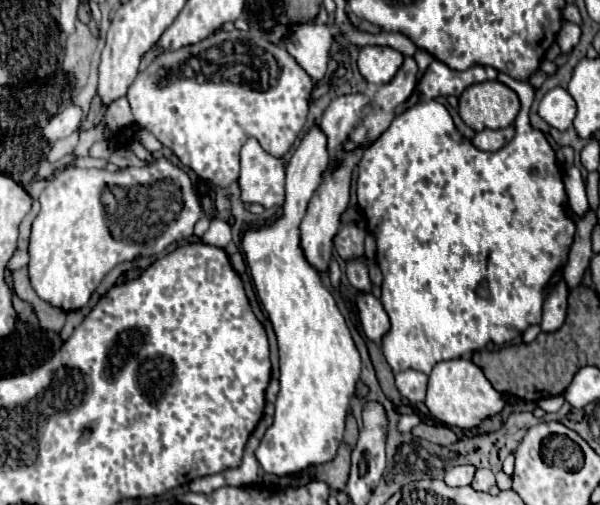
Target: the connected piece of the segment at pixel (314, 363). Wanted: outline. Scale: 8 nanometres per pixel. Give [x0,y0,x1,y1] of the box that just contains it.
[241,126,361,476]

